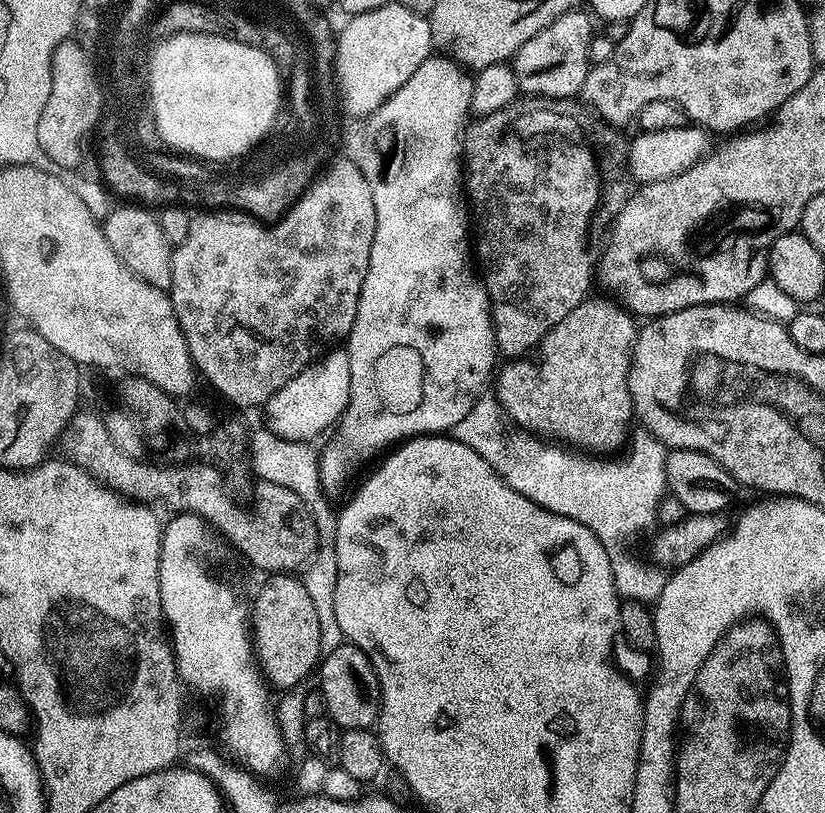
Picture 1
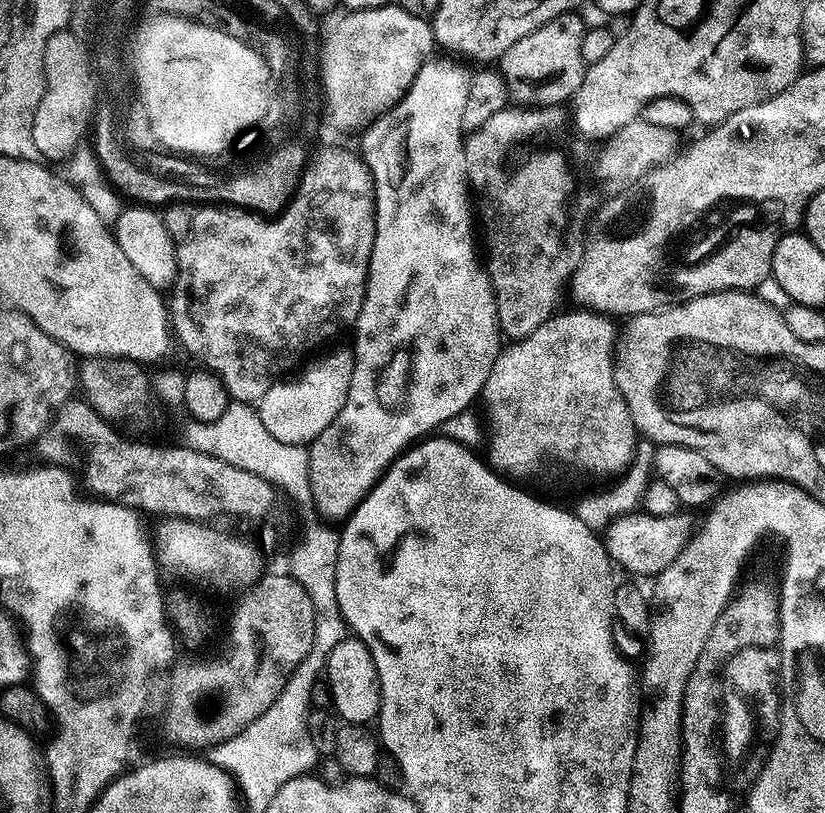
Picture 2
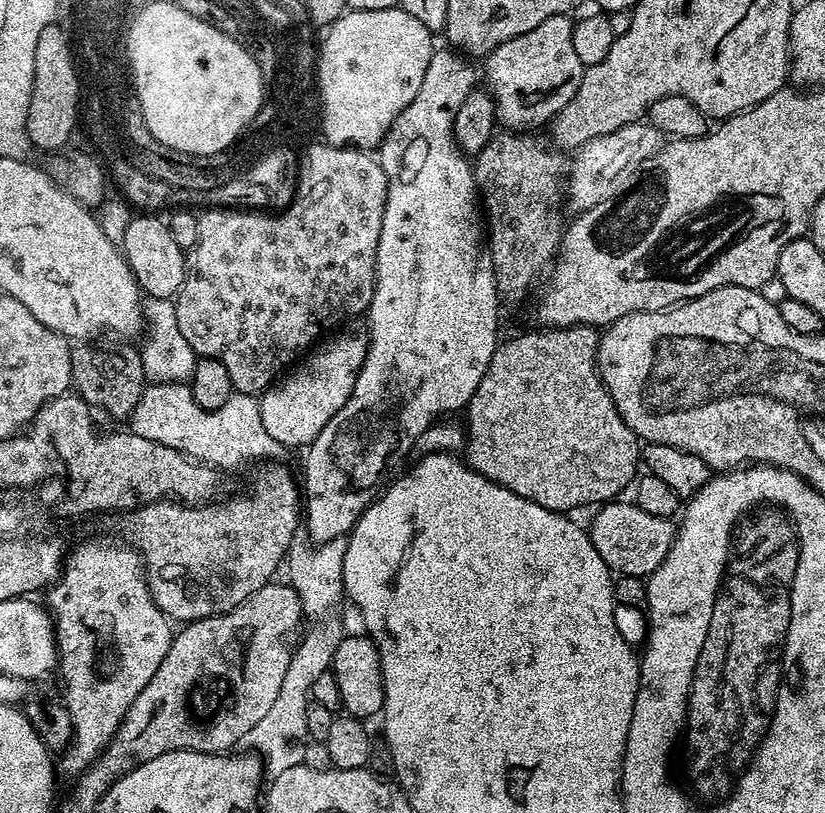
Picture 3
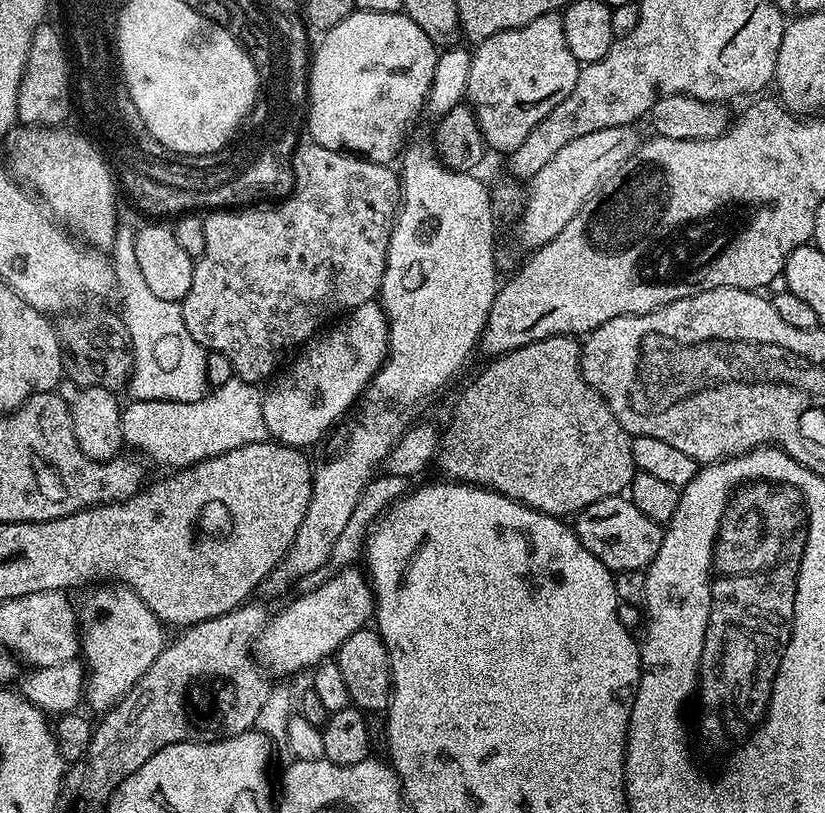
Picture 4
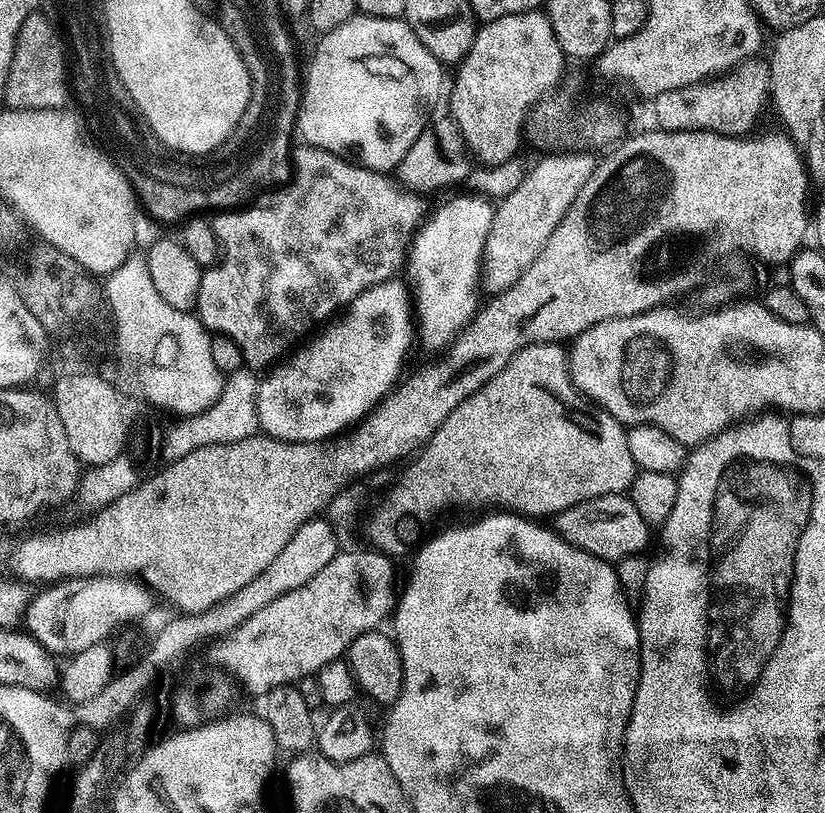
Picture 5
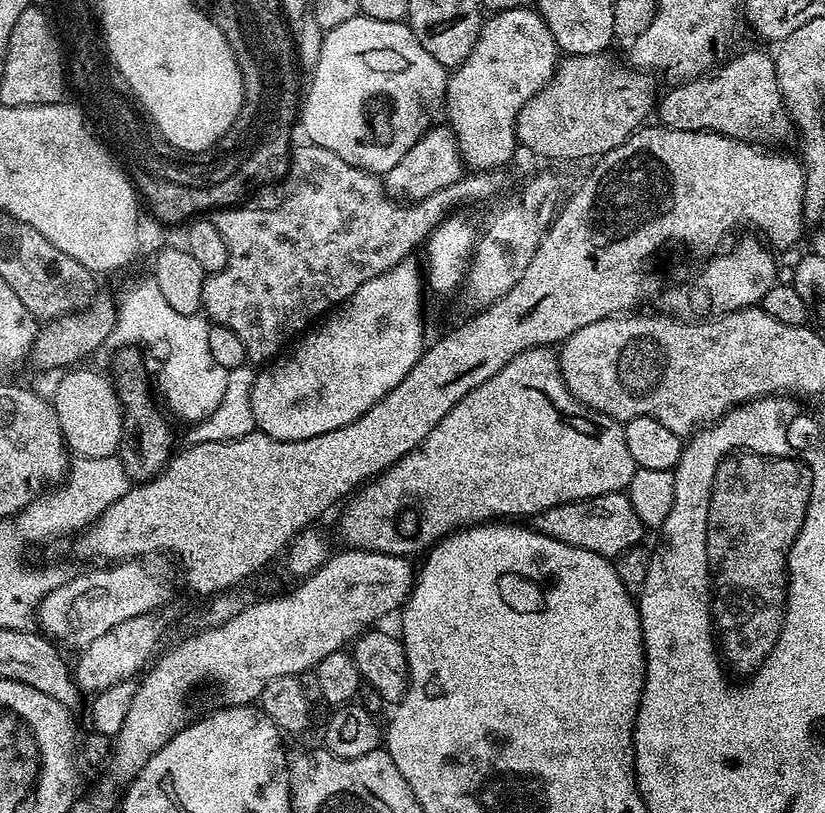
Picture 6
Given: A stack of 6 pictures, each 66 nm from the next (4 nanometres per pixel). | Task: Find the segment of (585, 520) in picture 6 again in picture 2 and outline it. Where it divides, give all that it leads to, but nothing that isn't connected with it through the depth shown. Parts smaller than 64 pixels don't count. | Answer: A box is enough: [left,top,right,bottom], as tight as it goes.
[603,510,694,578]

